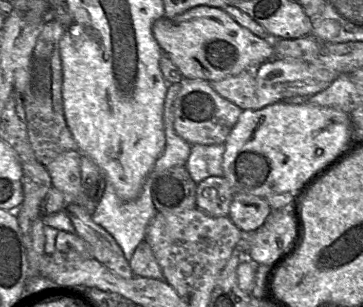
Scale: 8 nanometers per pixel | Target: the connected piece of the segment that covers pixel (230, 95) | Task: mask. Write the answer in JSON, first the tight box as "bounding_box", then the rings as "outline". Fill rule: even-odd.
{"bounding_box":[210,71,256,110],"outline":[[[244,71],[219,81],[210,82],[213,89],[223,98],[237,105],[242,110],[255,109],[256,79],[254,71]]]}

